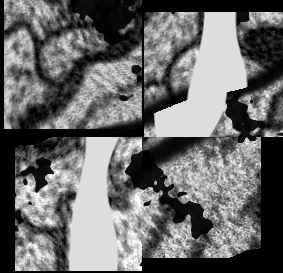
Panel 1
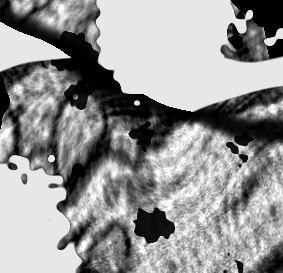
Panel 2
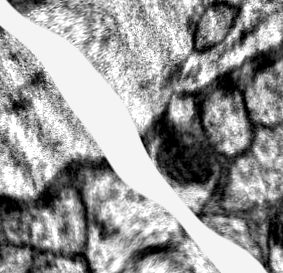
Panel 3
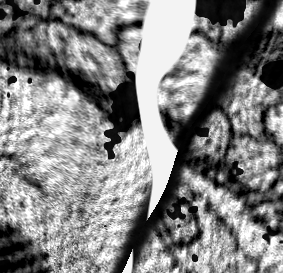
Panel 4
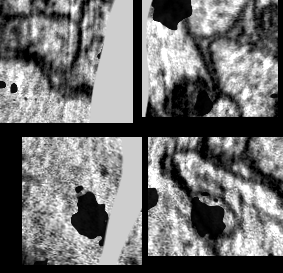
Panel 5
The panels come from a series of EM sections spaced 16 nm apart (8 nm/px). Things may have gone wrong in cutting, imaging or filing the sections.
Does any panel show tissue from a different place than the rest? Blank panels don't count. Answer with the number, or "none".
none

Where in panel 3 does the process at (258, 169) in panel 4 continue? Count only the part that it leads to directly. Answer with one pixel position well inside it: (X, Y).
(272, 95)

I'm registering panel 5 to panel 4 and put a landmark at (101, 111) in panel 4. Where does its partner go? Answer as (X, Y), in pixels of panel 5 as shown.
(49, 84)

